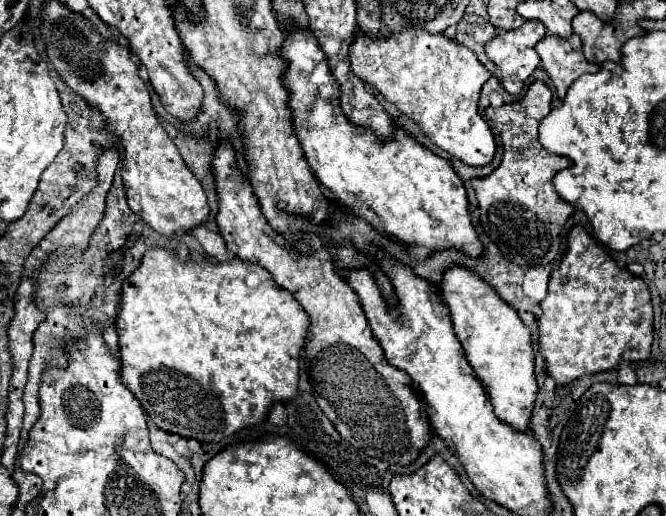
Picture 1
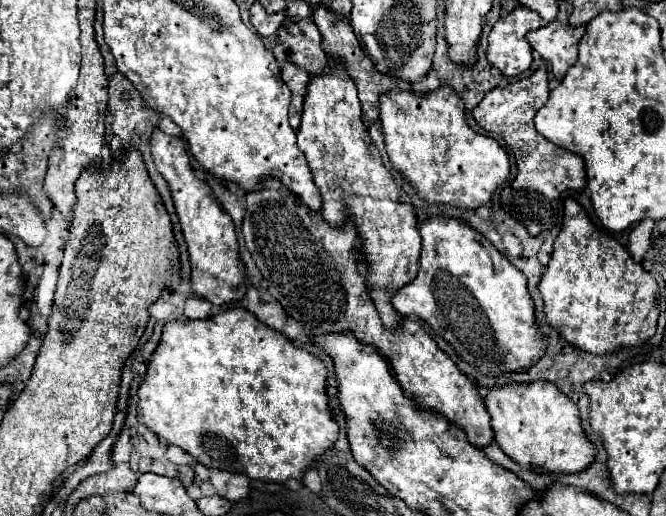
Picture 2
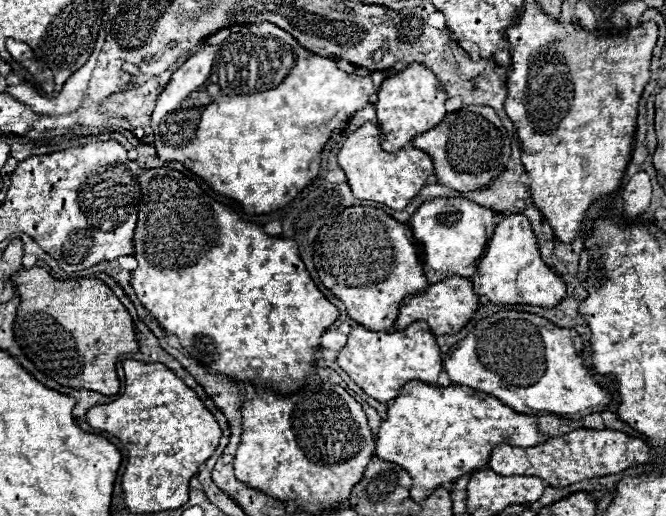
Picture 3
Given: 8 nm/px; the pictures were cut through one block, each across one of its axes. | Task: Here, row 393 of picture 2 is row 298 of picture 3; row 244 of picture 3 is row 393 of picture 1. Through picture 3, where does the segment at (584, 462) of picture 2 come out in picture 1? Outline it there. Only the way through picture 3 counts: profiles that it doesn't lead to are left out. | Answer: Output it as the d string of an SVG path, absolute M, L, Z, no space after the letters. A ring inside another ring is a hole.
M452 266L444 274L440 292L450 308L454 332L466 352L466 360L492 400L494 414L514 430L526 432L538 394L530 330L516 312L468 268Z

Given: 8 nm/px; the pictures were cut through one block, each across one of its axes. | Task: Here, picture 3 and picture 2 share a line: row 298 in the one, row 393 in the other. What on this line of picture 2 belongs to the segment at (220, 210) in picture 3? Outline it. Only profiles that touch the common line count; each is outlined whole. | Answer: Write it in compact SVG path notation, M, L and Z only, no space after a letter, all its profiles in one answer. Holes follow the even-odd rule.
M230 308L230 310L224 310L218 316L212 316L206 320L174 320L164 326L162 340L160 340L156 352L152 354L152 358L148 362L146 378L140 384L138 420L144 426L148 426L156 436L164 438L168 444L184 448L188 454L192 454L196 460L200 460L200 464L204 464L208 468L246 474L250 480L262 480L262 482L286 482L290 478L302 480L304 472L312 466L312 462L316 462L328 448L332 448L332 444L338 438L338 424L336 424L336 420L330 412L330 406L328 406L326 378L328 378L326 366L320 358L312 356L304 348L292 346L292 342L284 334L268 328L266 324L256 320L244 308Z

